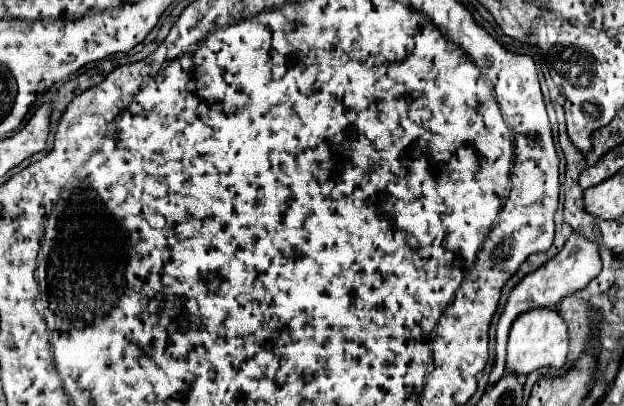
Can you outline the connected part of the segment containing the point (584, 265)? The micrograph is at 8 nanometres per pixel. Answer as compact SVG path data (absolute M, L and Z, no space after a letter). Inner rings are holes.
M571 233L567 243L563 245L563 249L549 259L545 265L541 265L537 271L527 273L509 293L507 305L499 317L497 323L497 357L495 357L495 365L491 369L491 377L489 383L497 383L503 375L505 375L505 349L507 349L507 335L511 329L511 323L525 311L533 309L533 307L557 307L561 303L563 297L571 295L573 291L583 289L593 277L597 277L597 273L601 271L601 257L597 253L597 245L593 245L593 241L589 241L587 237L577 237L577 233Z

